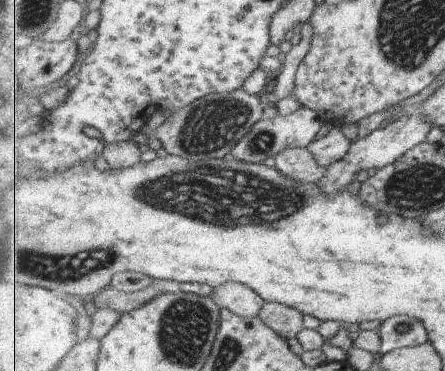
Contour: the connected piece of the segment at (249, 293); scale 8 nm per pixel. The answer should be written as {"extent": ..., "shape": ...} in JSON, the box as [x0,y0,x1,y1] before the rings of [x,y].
{"extent":[214,283,267,318],"shape":[[[227,283],[215,289],[214,301],[237,315],[259,318],[267,305],[266,300],[255,289],[243,283]]]}

